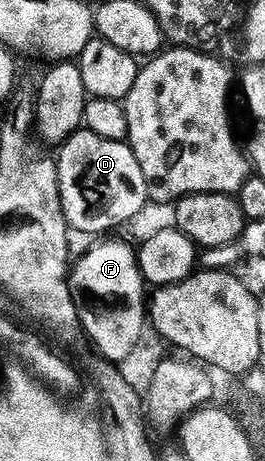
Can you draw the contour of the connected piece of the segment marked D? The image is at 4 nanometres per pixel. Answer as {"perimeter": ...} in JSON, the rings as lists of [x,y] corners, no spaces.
{"perimeter":[[[79,128],[59,146],[56,153],[59,195],[63,215],[71,230],[100,233],[138,214],[148,201],[148,190],[138,159],[125,140],[109,141]]]}

